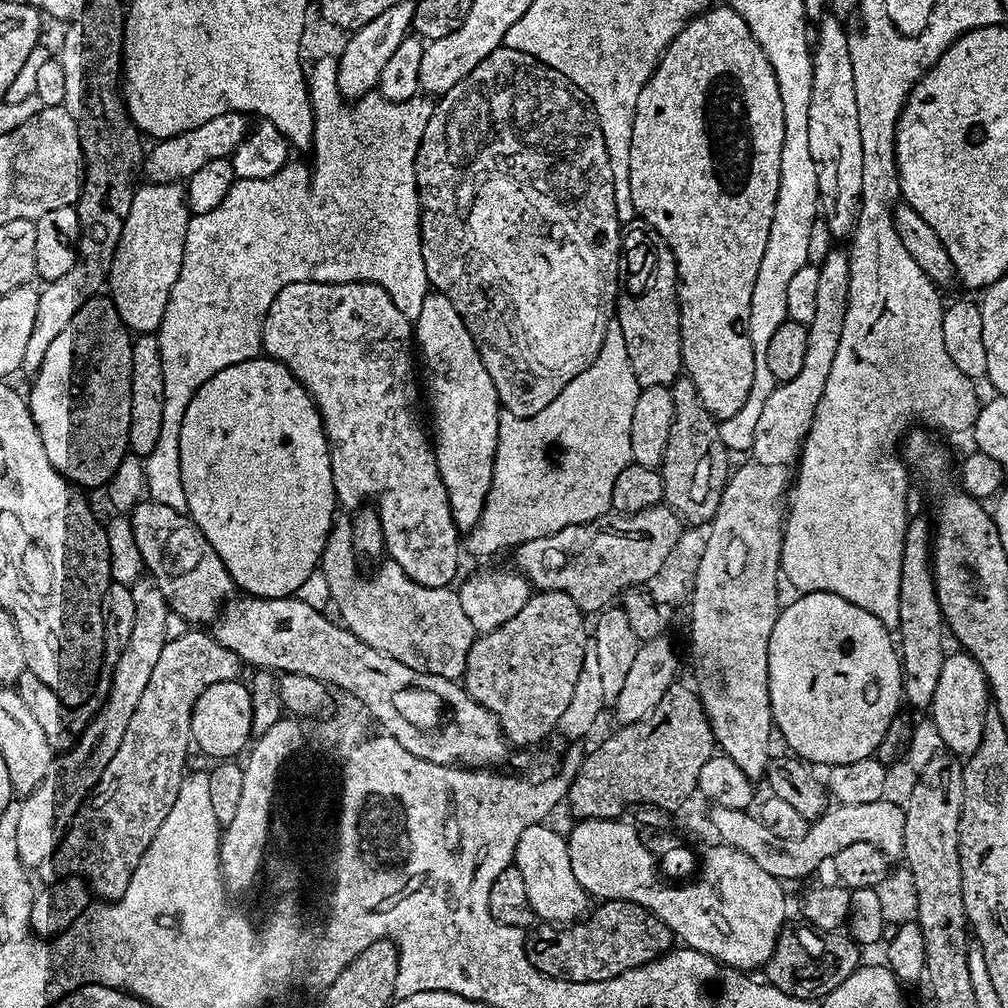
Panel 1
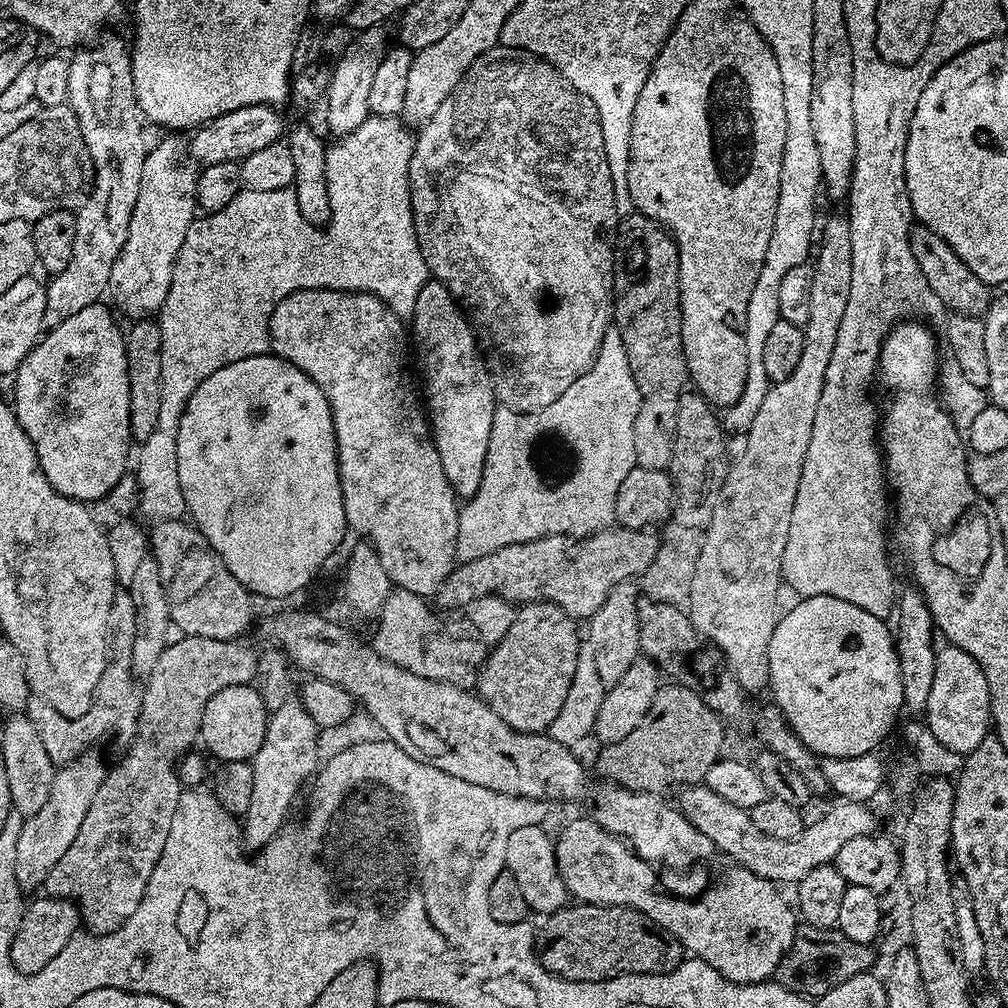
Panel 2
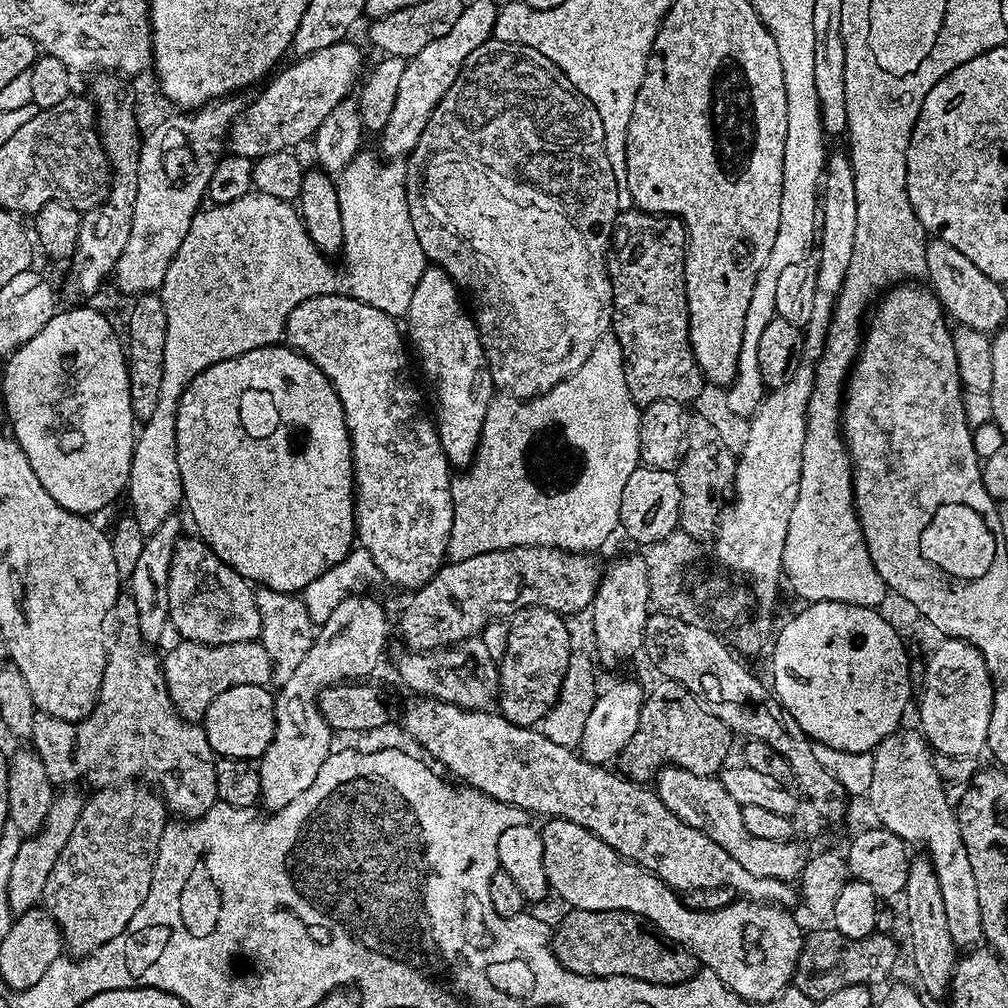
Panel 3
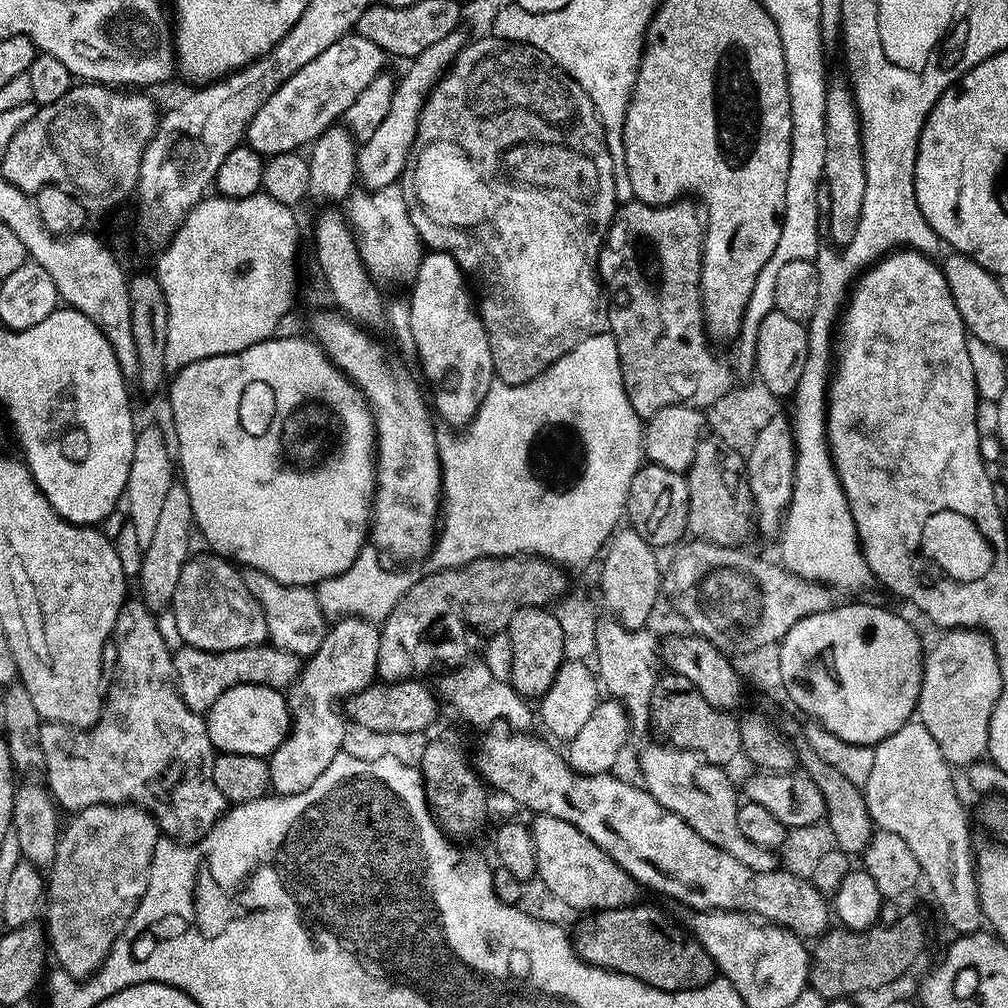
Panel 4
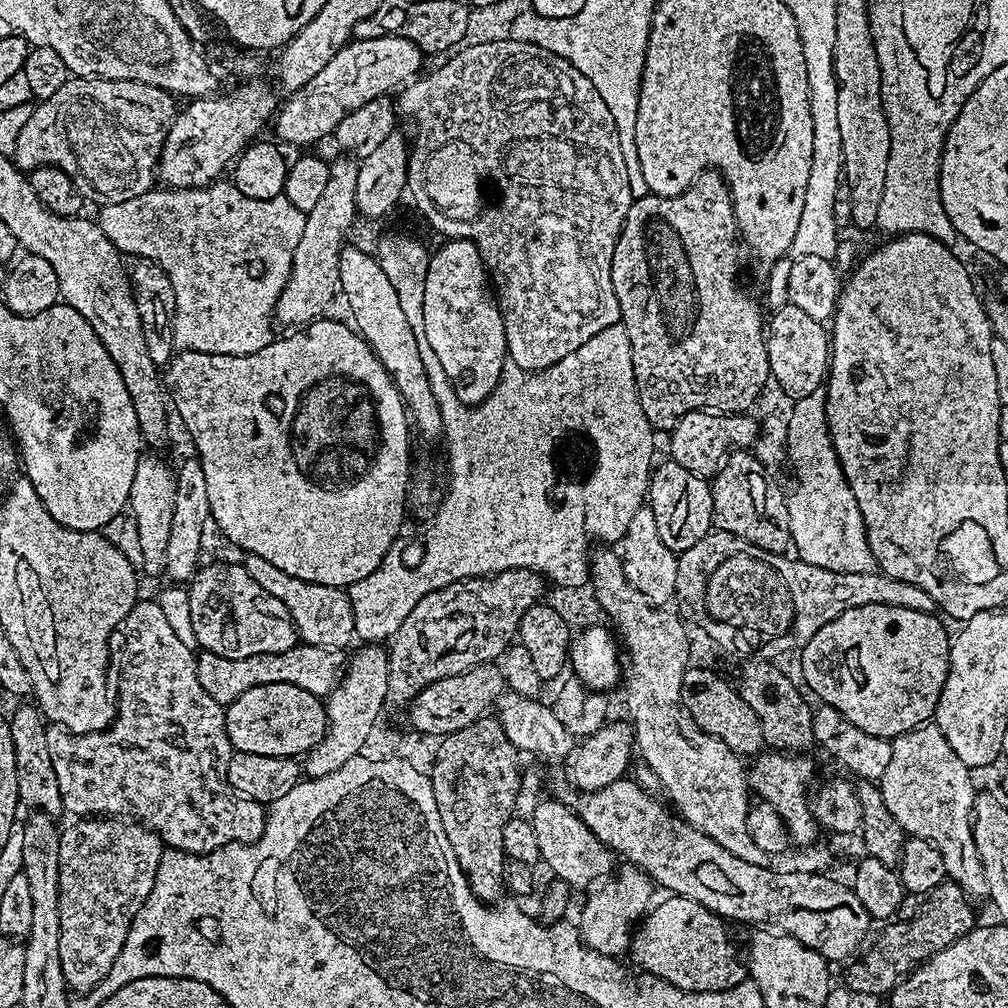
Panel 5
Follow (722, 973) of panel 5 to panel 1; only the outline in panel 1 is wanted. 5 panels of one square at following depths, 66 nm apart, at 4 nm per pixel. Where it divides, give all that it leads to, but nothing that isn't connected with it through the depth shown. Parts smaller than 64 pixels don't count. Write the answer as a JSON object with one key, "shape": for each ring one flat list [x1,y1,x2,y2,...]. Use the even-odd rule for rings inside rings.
{"shape":[[606,900,597,903,579,922,559,926,537,923,527,933,526,944,529,962,543,976,570,982,602,982,657,960,673,947,674,937,666,922,646,910,646,906]]}

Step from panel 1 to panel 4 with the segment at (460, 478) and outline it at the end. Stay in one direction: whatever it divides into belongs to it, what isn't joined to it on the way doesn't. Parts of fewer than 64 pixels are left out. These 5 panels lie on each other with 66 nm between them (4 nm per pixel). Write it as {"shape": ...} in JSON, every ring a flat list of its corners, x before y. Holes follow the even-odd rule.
{"shape":[[429,251,420,263,416,279,411,281,412,305,406,313,412,344,420,355,425,378,432,383,430,400,435,415,453,424,456,430,472,423,494,383,488,335,477,305,473,297,472,300,468,297,468,288,464,283,465,274,452,255]]}

